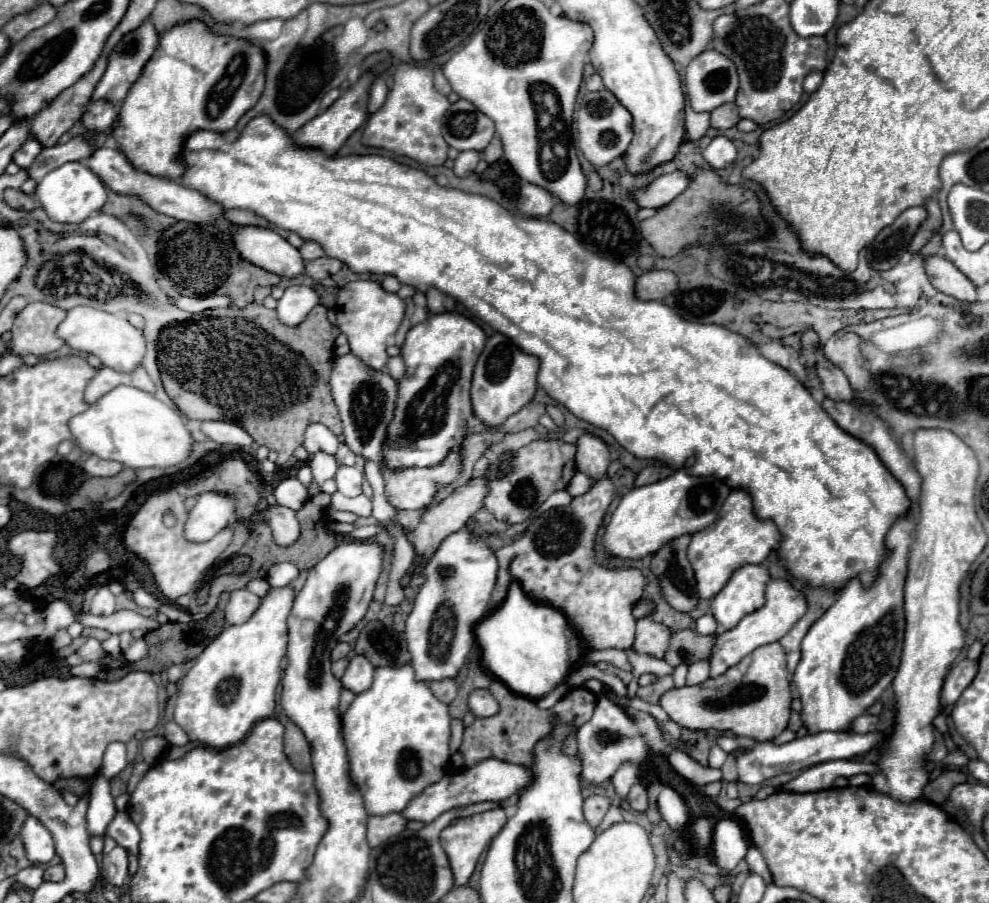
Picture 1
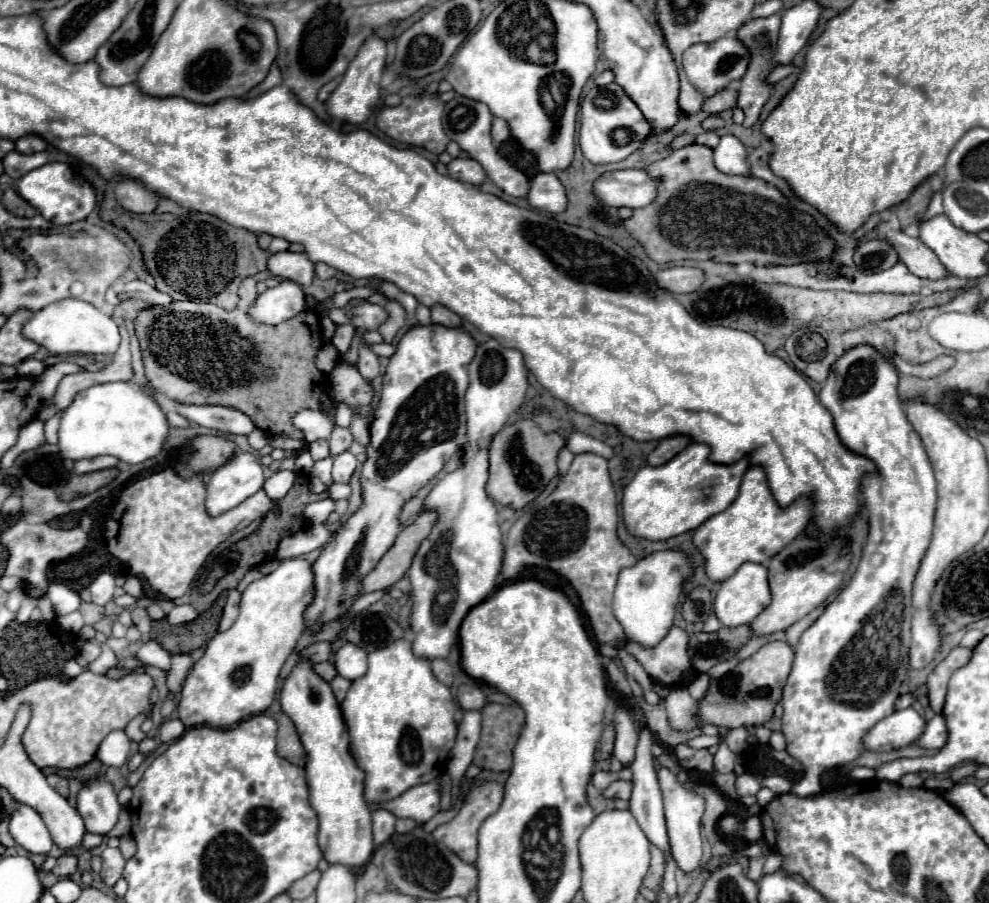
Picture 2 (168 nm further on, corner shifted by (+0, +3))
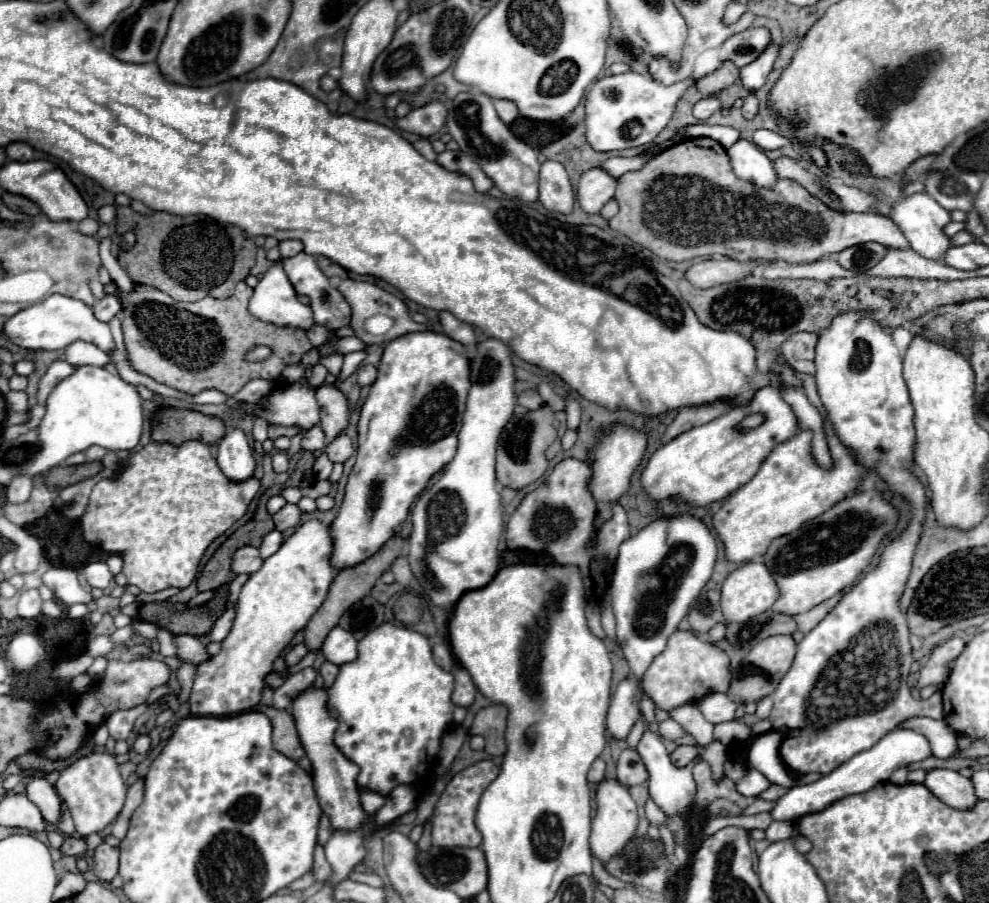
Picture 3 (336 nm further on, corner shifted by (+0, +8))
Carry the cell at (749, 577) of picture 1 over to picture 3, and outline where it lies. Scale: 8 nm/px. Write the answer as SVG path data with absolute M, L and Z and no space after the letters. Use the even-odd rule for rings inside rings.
M746 562L722 584L722 612L728 622L748 622L766 612L778 598L778 586L762 562Z

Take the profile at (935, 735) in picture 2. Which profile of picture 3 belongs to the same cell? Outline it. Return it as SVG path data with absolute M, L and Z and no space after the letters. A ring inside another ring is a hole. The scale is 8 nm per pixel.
M908 728L892 730L876 746L872 746L870 750L858 752L848 762L840 764L834 772L822 776L820 780L816 780L812 784L806 784L806 786L790 788L786 794L782 794L778 800L774 800L774 806L770 810L770 816L774 820L796 822L798 818L802 818L806 814L814 814L814 812L820 812L820 810L828 808L830 804L834 804L836 800L842 800L844 796L866 792L872 786L876 786L878 782L888 782L888 778L890 778L890 774L894 770L904 768L904 766L910 766L914 762L922 762L928 756L932 756L932 752L930 752L930 744L924 738L924 734L918 734L918 732L908 730Z

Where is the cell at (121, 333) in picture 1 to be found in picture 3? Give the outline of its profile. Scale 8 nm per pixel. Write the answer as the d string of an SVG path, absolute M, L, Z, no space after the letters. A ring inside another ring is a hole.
M52 294L46 300L16 312L14 316L10 316L4 322L2 334L12 344L16 344L24 350L62 350L70 342L76 342L76 340L92 342L104 352L114 350L114 340L112 340L110 326L104 324L104 322L98 322L94 318L94 312L92 312L90 306L86 306L84 302L80 302L76 298L64 296L64 294Z

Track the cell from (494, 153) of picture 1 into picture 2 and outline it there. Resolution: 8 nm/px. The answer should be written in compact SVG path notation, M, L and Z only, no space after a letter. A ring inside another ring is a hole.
M496 117L494 123L492 123L492 139L494 139L494 143L500 145L500 143L504 143L508 137L510 137L510 131L508 131L508 127L506 127L506 121Z

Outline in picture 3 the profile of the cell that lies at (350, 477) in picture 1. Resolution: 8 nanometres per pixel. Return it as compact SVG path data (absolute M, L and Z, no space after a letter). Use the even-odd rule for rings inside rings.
M342 432L338 438L334 438L334 440L324 448L324 452L328 454L328 458L330 458L332 462L346 462L346 460L352 456L352 452L354 452L352 440Z

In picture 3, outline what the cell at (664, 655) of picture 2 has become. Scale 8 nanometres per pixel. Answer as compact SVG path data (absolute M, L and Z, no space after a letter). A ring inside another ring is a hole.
M674 632L666 644L666 650L660 652L648 670L642 676L644 694L660 710L674 710L684 704L696 704L706 694L728 692L730 688L730 656L712 642L698 638L692 632Z

